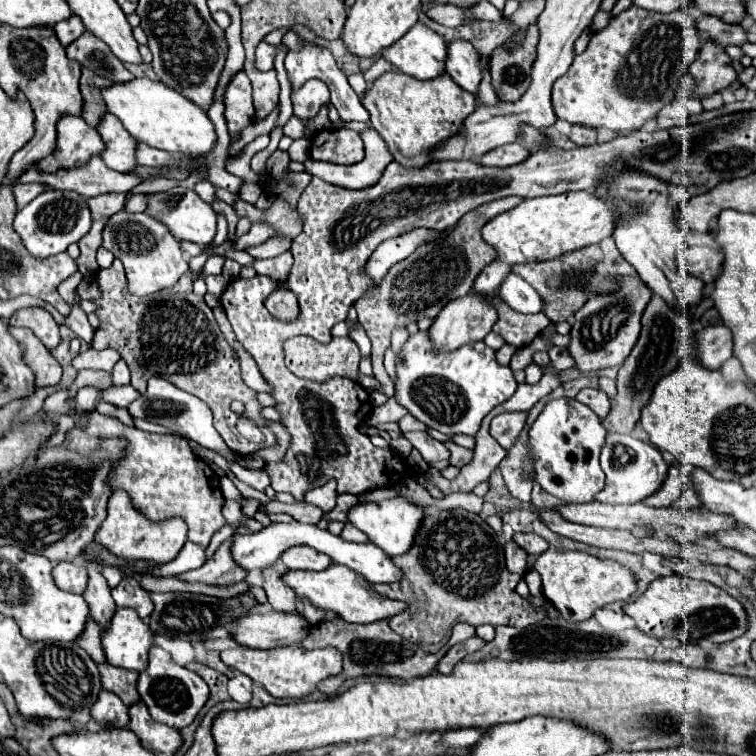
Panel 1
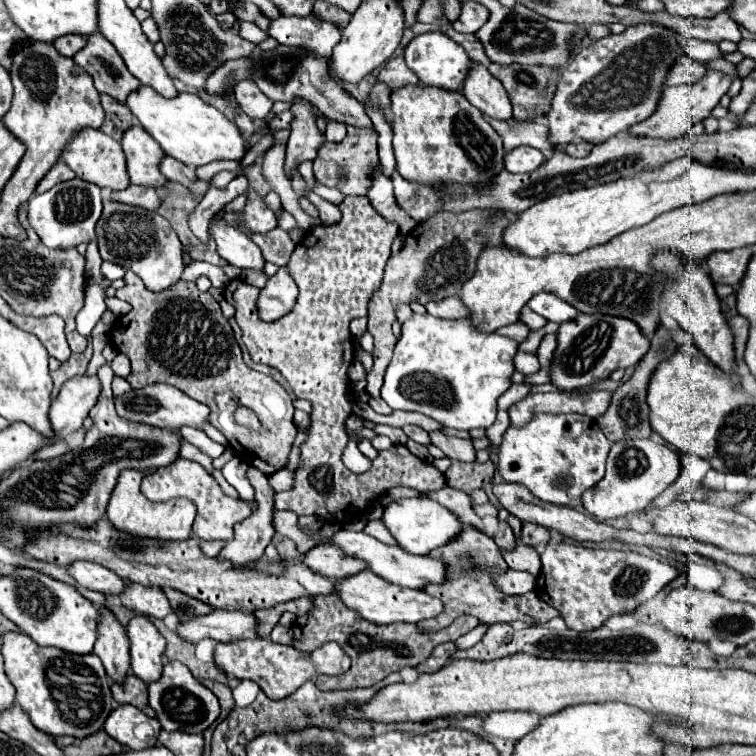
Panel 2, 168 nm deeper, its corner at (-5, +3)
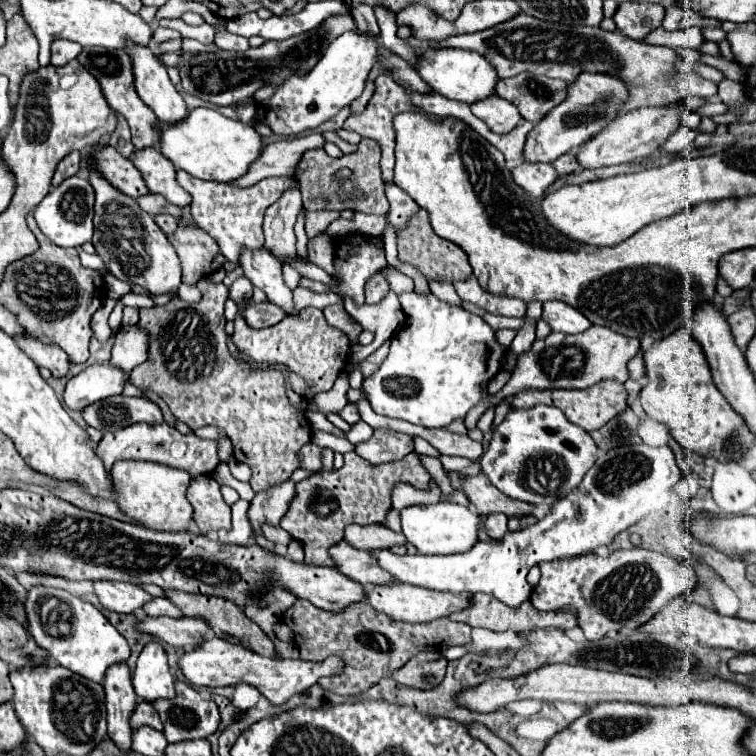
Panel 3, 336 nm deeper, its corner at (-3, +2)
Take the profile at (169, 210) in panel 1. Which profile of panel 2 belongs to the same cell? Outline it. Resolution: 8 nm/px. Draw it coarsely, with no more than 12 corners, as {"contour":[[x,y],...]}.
{"contour":[[218,220],[218,254],[242,270],[264,272],[262,250],[240,230]]}

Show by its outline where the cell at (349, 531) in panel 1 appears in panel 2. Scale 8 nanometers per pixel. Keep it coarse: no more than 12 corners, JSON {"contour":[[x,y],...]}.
{"contour":[[382,520],[368,522],[364,532],[384,544],[398,544]]}

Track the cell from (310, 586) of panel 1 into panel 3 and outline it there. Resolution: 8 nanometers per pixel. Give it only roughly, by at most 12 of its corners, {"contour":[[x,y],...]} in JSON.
{"contour":[[408,583],[366,589],[378,613],[406,623],[428,623],[468,605]]}

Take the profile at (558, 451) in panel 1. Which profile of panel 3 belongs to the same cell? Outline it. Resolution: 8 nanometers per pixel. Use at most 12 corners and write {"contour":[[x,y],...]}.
{"contour":[[556,407],[512,409],[482,473],[504,495],[550,507],[600,449]]}

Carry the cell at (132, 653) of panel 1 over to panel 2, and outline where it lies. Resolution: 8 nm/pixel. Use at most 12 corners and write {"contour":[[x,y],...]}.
{"contour":[[146,616],[126,628],[132,672],[152,684],[166,664],[166,640]]}

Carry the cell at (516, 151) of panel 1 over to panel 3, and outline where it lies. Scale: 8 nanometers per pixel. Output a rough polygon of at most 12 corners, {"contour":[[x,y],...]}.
{"contour":[[522,161],[512,177],[538,199],[556,181],[550,163]]}

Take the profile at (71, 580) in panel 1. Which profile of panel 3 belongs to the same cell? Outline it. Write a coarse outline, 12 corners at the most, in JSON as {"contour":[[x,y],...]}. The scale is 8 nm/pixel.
{"contour":[[94,581],[102,607],[134,613],[152,599],[142,587],[122,581]]}

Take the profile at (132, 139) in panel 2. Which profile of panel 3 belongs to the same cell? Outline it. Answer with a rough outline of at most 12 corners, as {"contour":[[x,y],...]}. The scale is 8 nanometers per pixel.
{"contour":[[156,147],[136,149],[130,161],[150,193],[178,207],[190,195],[176,183],[176,167]]}

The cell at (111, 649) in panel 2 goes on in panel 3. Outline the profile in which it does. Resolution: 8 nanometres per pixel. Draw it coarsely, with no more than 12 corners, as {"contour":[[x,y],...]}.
{"contour":[[126,663],[104,675],[108,737],[130,751],[130,713],[136,707]]}

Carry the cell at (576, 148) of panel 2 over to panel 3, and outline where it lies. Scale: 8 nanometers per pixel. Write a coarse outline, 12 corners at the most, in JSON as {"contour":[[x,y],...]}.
{"contour":[[572,153],[562,155],[554,165],[558,175],[574,173],[580,163]]}

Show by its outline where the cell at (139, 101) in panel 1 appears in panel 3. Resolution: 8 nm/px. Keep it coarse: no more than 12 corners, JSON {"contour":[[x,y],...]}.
{"contour":[[208,107],[156,121],[176,169],[222,183],[262,151],[252,125]]}

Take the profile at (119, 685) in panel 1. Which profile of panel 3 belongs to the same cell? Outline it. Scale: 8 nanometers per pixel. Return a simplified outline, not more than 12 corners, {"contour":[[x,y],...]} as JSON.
{"contour":[[138,701],[130,717],[132,727],[150,725],[162,731],[152,703]]}

